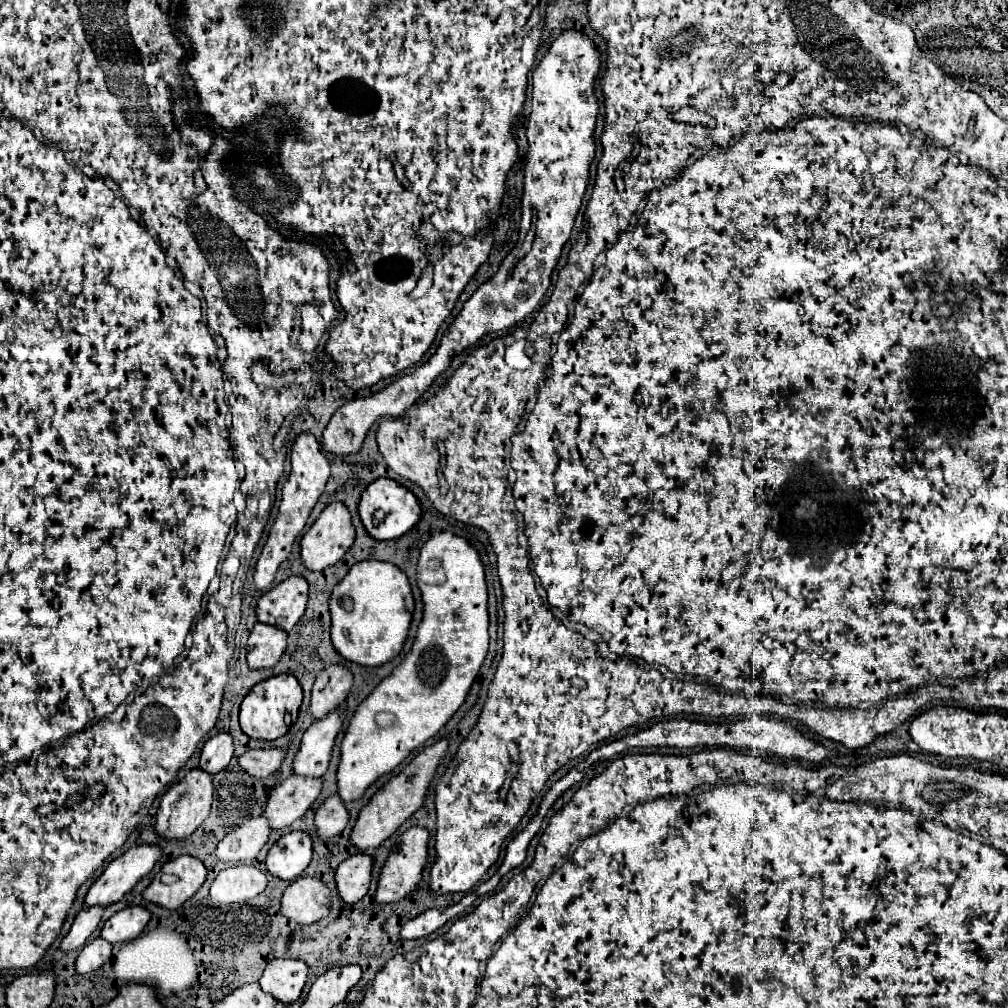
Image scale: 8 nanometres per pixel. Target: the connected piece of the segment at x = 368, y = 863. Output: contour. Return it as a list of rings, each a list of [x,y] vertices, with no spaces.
[[[354,853],[346,861],[342,861],[336,869],[336,885],[338,893],[346,903],[360,901],[370,887],[374,857],[368,853]]]

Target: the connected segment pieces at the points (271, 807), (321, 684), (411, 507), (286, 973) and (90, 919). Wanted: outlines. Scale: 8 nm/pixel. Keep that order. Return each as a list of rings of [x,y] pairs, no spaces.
[[[290,775],[280,785],[276,785],[264,809],[264,815],[268,817],[272,829],[288,827],[292,821],[300,819],[316,801],[320,791],[322,791],[320,777]]]
[[[328,665],[316,677],[310,699],[310,713],[314,719],[322,719],[336,705],[340,705],[352,687],[352,673],[344,665]]]
[[[386,477],[376,479],[374,483],[366,487],[366,491],[362,493],[358,511],[360,511],[366,531],[374,539],[398,539],[406,535],[410,529],[414,529],[416,523],[422,519],[422,507],[416,495],[410,489],[398,485],[394,479],[386,479]]]
[[[272,959],[264,975],[260,977],[260,987],[272,993],[276,999],[290,1003],[296,1001],[306,985],[308,965],[300,959]]]
[[[88,907],[88,909],[82,909],[78,913],[70,933],[64,937],[60,949],[78,949],[78,947],[84,947],[86,941],[90,939],[90,935],[100,925],[104,911],[106,911],[106,907],[92,907],[92,909]]]

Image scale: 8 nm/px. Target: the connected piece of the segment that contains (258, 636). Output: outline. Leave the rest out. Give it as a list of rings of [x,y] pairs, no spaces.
[[[256,623],[250,637],[248,637],[248,665],[250,669],[266,669],[280,661],[282,653],[286,651],[288,633],[284,629],[276,629],[272,625]]]

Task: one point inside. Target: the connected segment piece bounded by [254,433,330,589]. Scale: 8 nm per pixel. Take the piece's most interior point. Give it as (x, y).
(310, 469)

